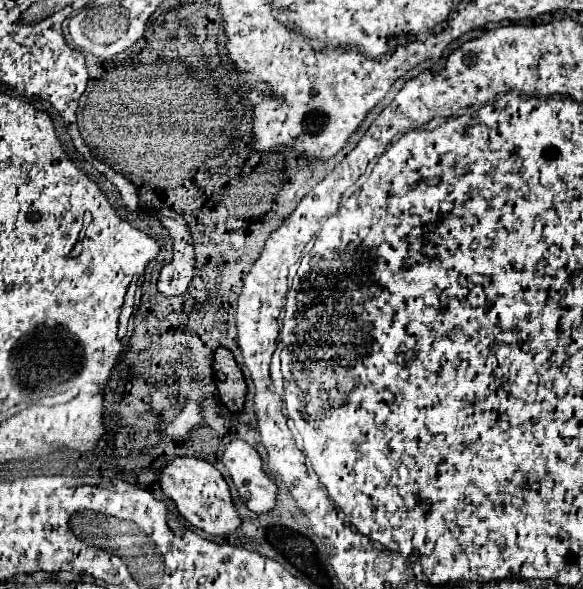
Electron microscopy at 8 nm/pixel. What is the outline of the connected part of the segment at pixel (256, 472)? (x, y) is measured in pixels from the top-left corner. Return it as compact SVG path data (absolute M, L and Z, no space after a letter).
M244 440L226 446L224 466L230 472L240 498L254 514L268 514L276 506L276 482L264 472L260 454Z

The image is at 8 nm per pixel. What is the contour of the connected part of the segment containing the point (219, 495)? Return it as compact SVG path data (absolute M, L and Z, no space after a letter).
M174 458L168 466L160 472L160 484L164 494L174 500L178 512L196 528L214 534L214 536L228 536L240 528L240 516L236 512L234 500L230 496L230 488L224 476L208 462L198 458Z

